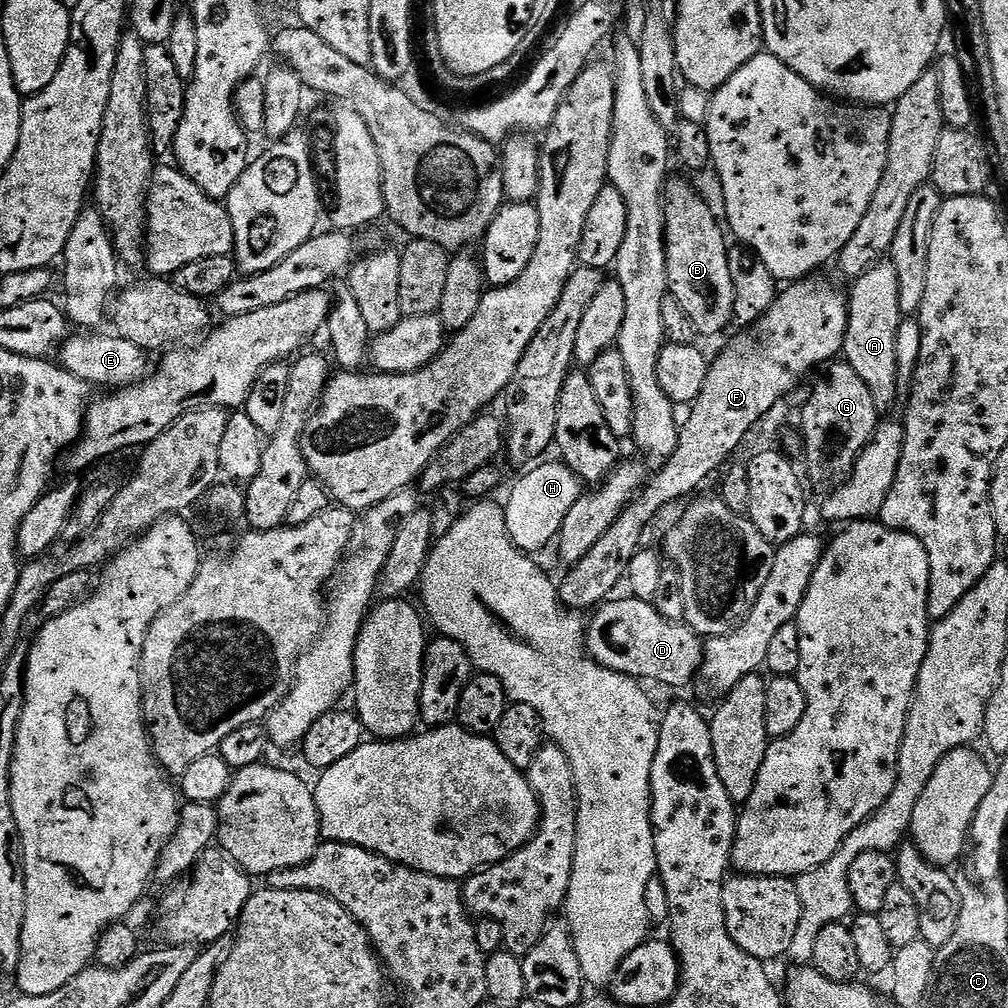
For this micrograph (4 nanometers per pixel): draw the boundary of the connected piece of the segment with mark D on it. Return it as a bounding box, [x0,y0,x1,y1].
[586,594,705,688]

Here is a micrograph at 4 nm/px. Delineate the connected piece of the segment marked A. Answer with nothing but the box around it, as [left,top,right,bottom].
[843,262,902,410]

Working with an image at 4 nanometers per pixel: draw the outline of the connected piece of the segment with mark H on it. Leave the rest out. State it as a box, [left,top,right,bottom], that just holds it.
[504,461,584,554]

